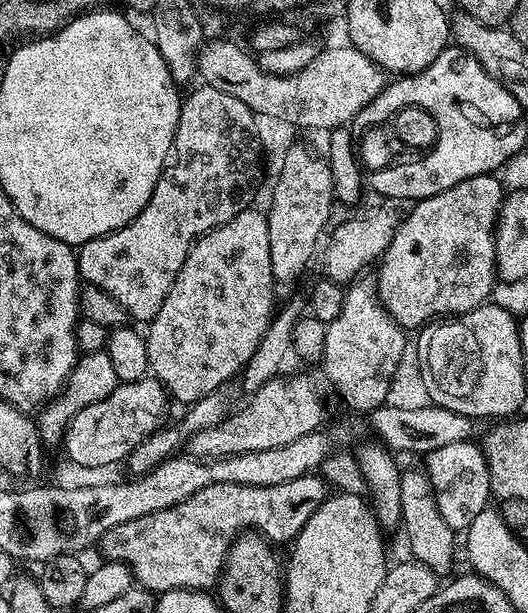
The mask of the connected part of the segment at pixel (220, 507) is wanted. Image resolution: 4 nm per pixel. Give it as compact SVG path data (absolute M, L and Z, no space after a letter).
M308 474L293 478L293 482L281 482L281 486L245 486L244 484L214 484L197 490L183 504L177 504L167 510L157 510L157 514L145 514L145 518L133 518L133 522L121 522L103 535L101 549L107 560L116 560L127 565L132 577L139 580L155 594L192 588L195 592L211 590L219 583L223 572L223 563L229 546L235 537L244 530L258 532L264 540L280 546L291 542L300 530L309 522L310 516L317 511L329 496L329 485L319 474Z

